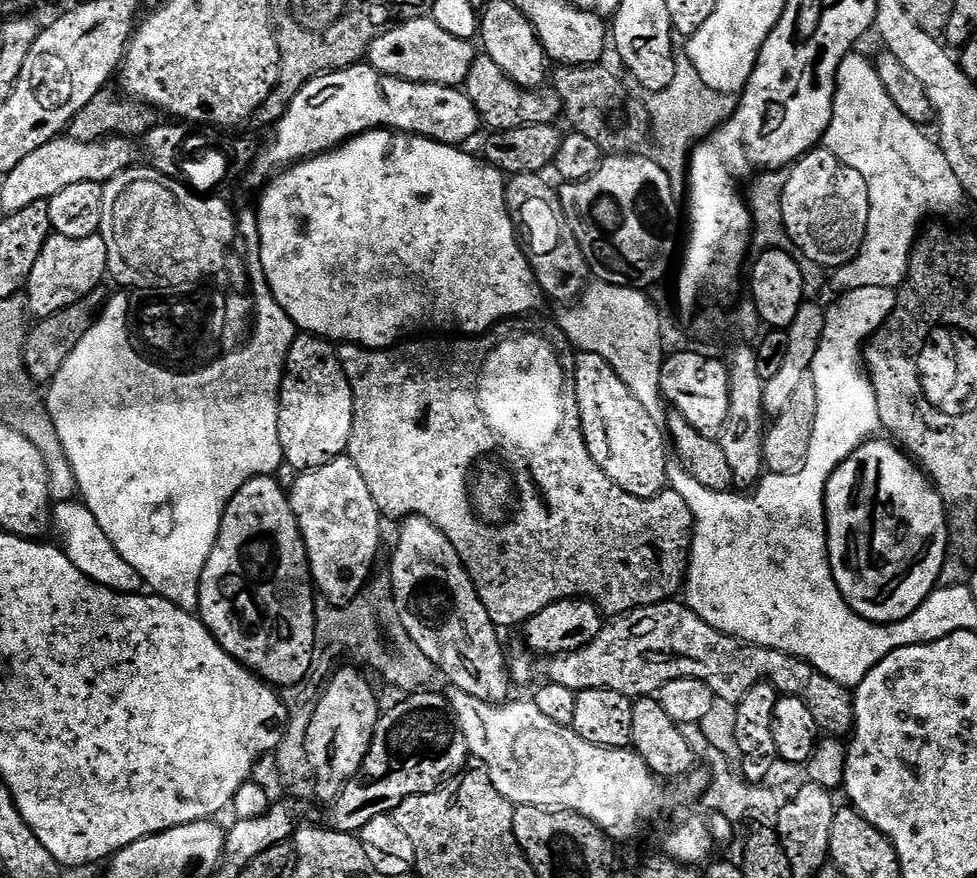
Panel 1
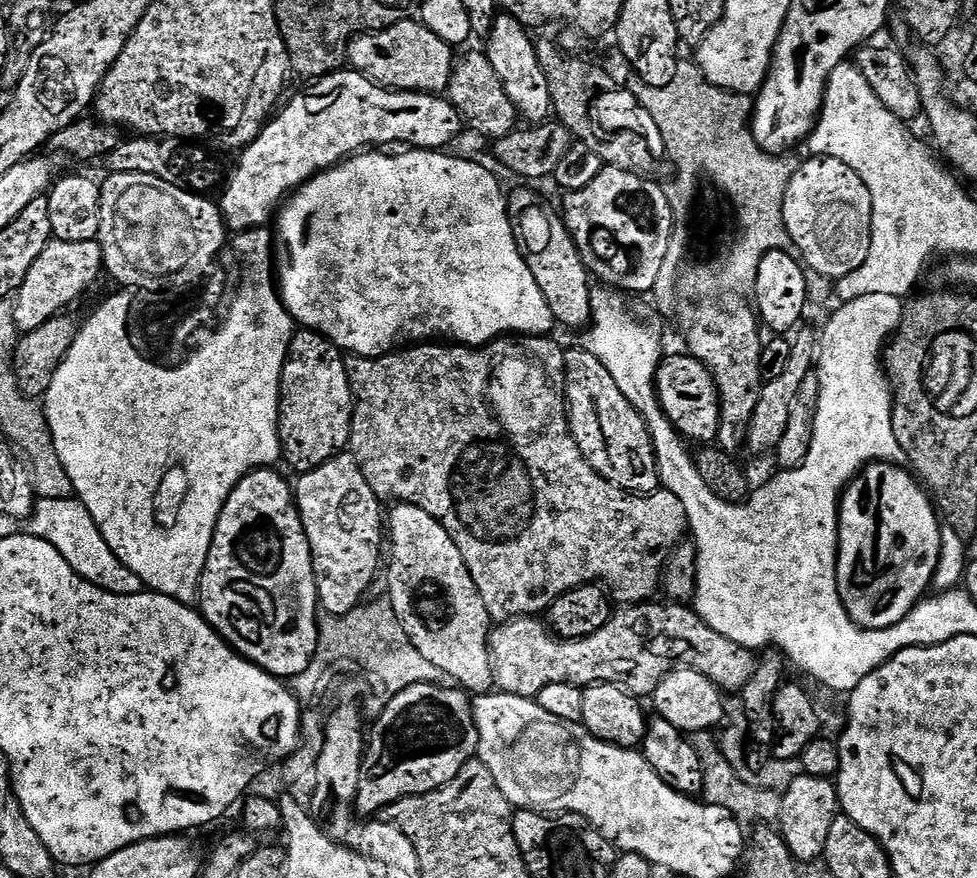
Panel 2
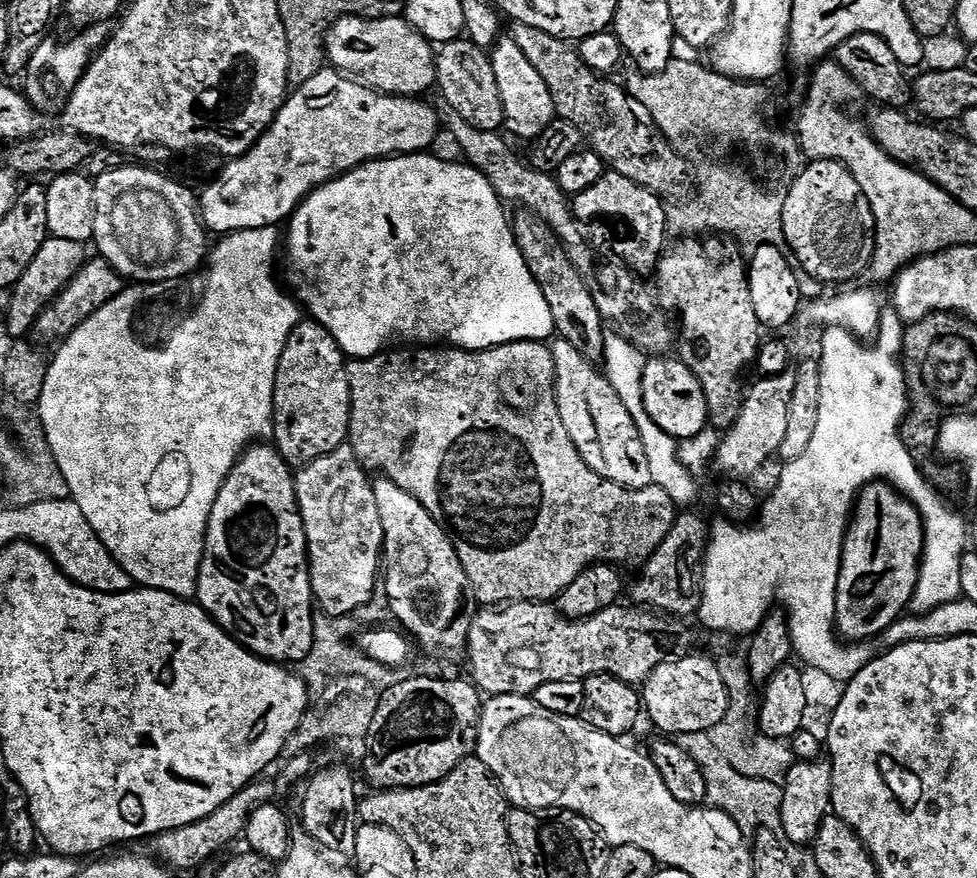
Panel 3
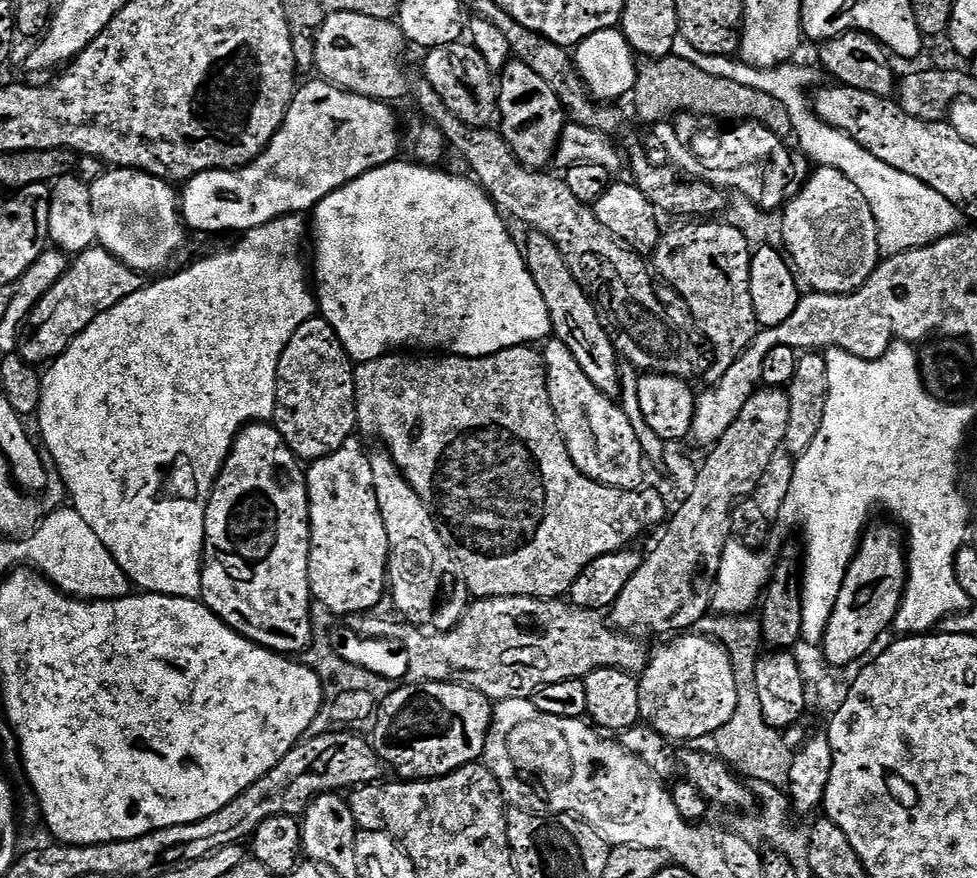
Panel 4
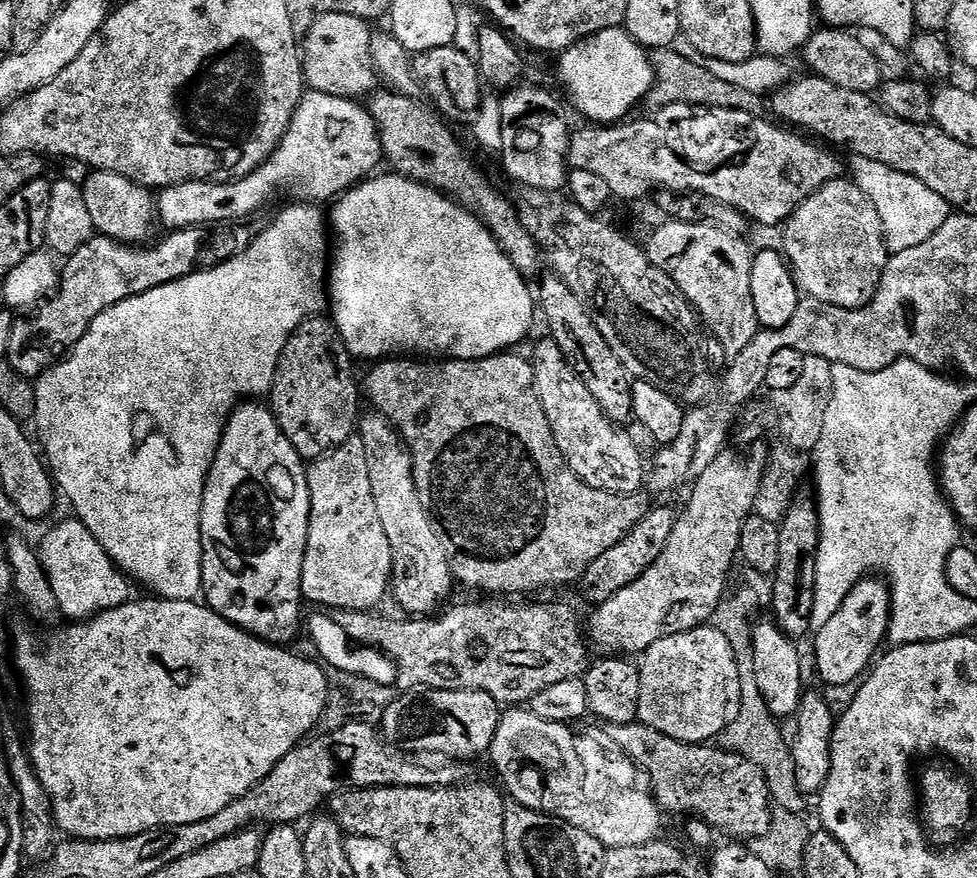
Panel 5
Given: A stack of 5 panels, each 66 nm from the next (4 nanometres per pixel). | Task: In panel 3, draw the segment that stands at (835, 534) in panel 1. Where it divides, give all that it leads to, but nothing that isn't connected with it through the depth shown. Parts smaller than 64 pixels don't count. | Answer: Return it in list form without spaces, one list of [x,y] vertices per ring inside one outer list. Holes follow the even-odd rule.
[[[887,482],[865,484],[852,509],[836,591],[836,627],[848,642],[868,642],[871,636],[887,633],[888,627],[905,615],[915,594],[924,550],[924,520],[904,495]]]

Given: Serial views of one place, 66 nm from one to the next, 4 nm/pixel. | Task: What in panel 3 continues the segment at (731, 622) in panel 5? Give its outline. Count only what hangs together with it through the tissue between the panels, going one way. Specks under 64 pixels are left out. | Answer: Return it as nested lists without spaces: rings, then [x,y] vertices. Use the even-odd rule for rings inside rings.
[[[713,632],[710,639],[713,646],[724,655],[717,655],[715,661],[728,691],[726,718],[722,718],[718,726],[714,726],[707,732],[710,740],[714,742],[715,748],[723,753],[731,766],[734,766],[735,770],[746,778],[783,781],[794,763],[792,750],[785,741],[770,738],[758,727],[758,720],[754,715],[754,704],[752,708],[754,685],[750,678],[747,655],[740,653],[739,656],[736,653],[737,641],[726,632]]]

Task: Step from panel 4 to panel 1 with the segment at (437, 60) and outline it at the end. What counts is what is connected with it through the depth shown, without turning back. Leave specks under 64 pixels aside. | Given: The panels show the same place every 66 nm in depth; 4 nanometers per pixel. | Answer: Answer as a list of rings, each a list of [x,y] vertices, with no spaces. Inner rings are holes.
[[[483,54],[477,55],[475,62],[470,66],[468,77],[462,85],[462,91],[476,107],[481,121],[487,127],[489,124],[488,128],[495,131],[530,127],[532,124],[555,125],[564,111],[556,92],[519,88],[506,74],[502,74],[502,70],[498,70],[498,66],[494,66],[489,56]]]

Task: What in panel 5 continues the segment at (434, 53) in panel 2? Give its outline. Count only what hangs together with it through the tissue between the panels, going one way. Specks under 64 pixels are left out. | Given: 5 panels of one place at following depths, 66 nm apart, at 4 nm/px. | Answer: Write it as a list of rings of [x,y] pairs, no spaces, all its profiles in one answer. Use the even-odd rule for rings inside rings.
[[[326,13],[312,21],[308,37],[302,40],[304,78],[311,91],[345,98],[364,98],[360,96],[377,91],[378,73],[372,61],[374,33],[368,28],[369,21],[350,14]]]

